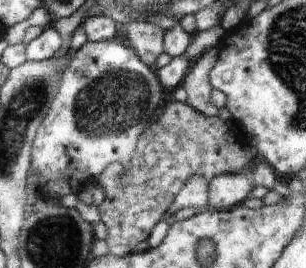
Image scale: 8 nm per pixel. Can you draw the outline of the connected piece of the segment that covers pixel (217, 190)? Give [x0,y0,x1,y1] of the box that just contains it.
[208,173,255,211]

